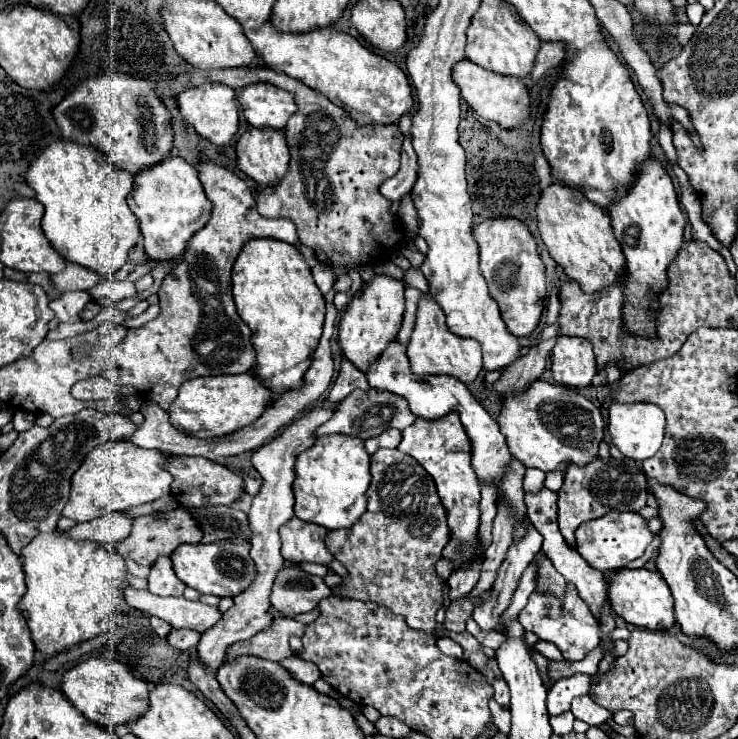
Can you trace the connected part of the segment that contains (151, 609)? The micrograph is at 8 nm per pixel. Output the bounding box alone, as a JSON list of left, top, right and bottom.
[123,585,221,633]

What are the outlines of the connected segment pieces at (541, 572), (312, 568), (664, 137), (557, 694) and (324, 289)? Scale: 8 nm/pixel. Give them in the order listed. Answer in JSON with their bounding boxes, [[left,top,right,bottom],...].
[[537,557,565,597],[285,561,329,577],[659,123,677,161],[547,675,589,715],[312,263,335,295]]

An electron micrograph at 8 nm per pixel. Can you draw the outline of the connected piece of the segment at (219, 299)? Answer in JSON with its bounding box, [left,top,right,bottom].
[91,157,301,411]

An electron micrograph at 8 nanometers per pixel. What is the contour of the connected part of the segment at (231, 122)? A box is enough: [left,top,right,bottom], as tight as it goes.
[179,83,239,145]

